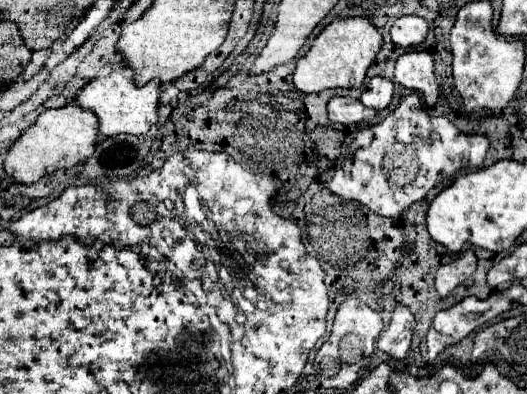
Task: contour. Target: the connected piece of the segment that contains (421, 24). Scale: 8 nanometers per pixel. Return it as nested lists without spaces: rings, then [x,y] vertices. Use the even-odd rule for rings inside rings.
[[[402,16],[394,22],[394,26],[390,28],[390,34],[394,44],[398,46],[404,46],[404,48],[420,46],[428,34],[428,22],[420,16]]]

